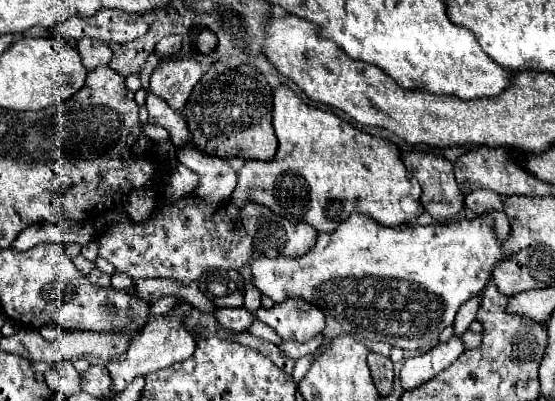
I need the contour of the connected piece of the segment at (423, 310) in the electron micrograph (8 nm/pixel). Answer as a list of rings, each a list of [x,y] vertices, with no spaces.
[[[460,211],[456,217],[450,217],[450,221],[444,221],[444,223],[434,221],[433,225],[426,225],[426,227],[414,225],[414,227],[398,227],[398,229],[378,225],[376,221],[372,221],[372,219],[366,217],[366,215],[352,213],[346,221],[342,221],[342,223],[338,225],[336,231],[332,231],[332,233],[320,233],[320,235],[318,235],[318,241],[316,241],[316,245],[314,245],[314,249],[312,249],[308,255],[300,257],[300,259],[284,259],[284,257],[278,257],[278,259],[258,257],[258,259],[254,259],[252,265],[250,265],[250,267],[252,267],[252,273],[254,273],[254,275],[252,275],[252,277],[254,277],[252,281],[254,281],[254,285],[260,289],[260,293],[268,295],[268,297],[270,297],[272,301],[276,301],[276,303],[278,303],[278,301],[284,301],[284,299],[290,297],[290,295],[292,295],[292,297],[302,297],[302,299],[314,303],[316,307],[320,307],[320,309],[324,311],[324,315],[334,317],[334,319],[344,327],[344,331],[348,331],[350,335],[354,335],[354,337],[358,337],[358,339],[362,337],[362,339],[366,339],[366,341],[384,341],[384,343],[396,345],[396,347],[400,347],[400,349],[404,349],[404,351],[416,351],[416,349],[420,349],[420,347],[424,347],[424,345],[426,345],[426,347],[432,345],[432,343],[438,339],[438,335],[440,335],[446,327],[450,327],[450,325],[454,323],[454,315],[456,315],[458,307],[460,307],[462,303],[466,303],[468,299],[472,299],[474,295],[478,295],[478,293],[482,291],[482,287],[490,281],[494,267],[498,267],[502,261],[510,259],[510,257],[504,253],[504,241],[510,237],[510,223],[508,223],[508,217],[506,217],[504,211],[488,211],[488,213],[478,215],[478,217],[472,219],[472,221],[468,221],[468,219],[464,219],[464,217],[460,216],[461,212],[462,211]]]

